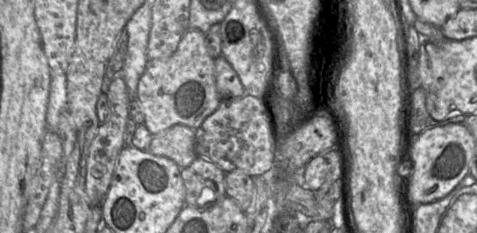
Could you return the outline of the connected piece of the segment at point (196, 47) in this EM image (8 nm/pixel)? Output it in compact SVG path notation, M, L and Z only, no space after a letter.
M189 28L170 57L148 60L136 98L145 117L144 125L153 136L177 124L193 129L200 127L221 102L216 87L215 59L206 46L205 33Z

